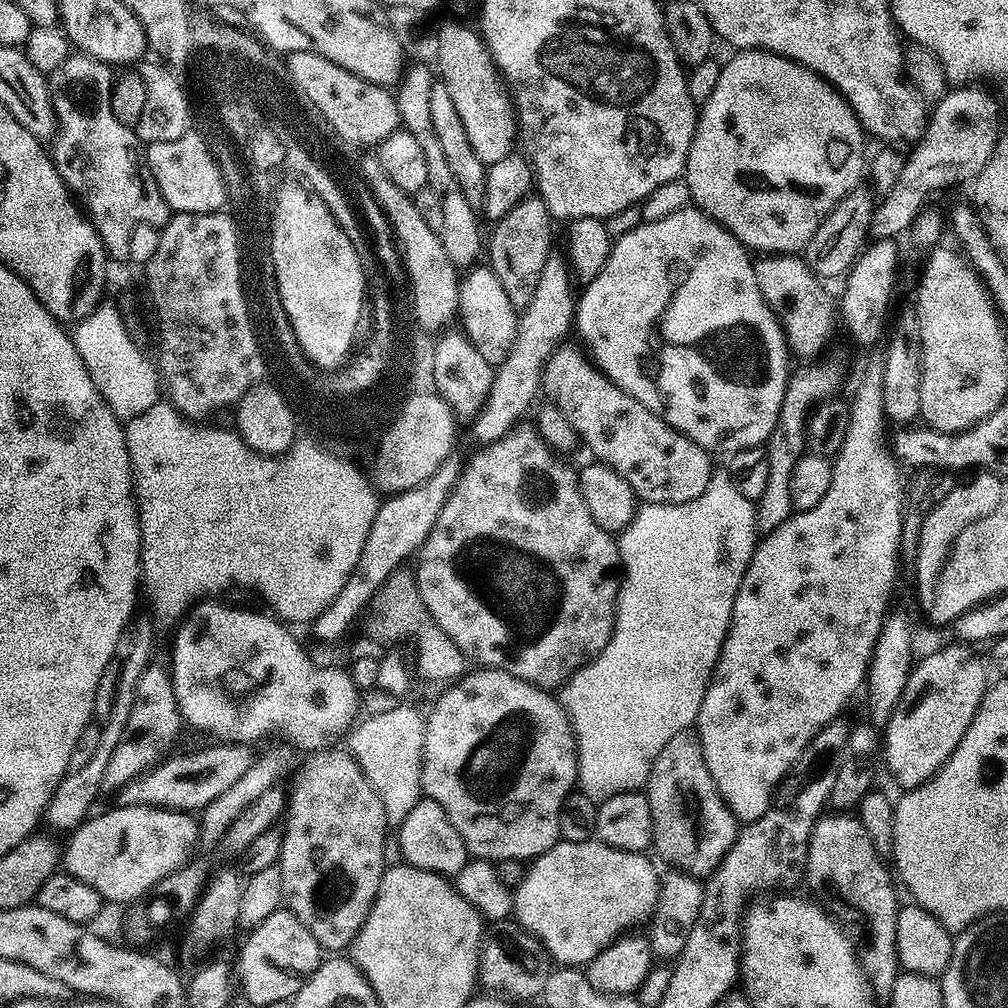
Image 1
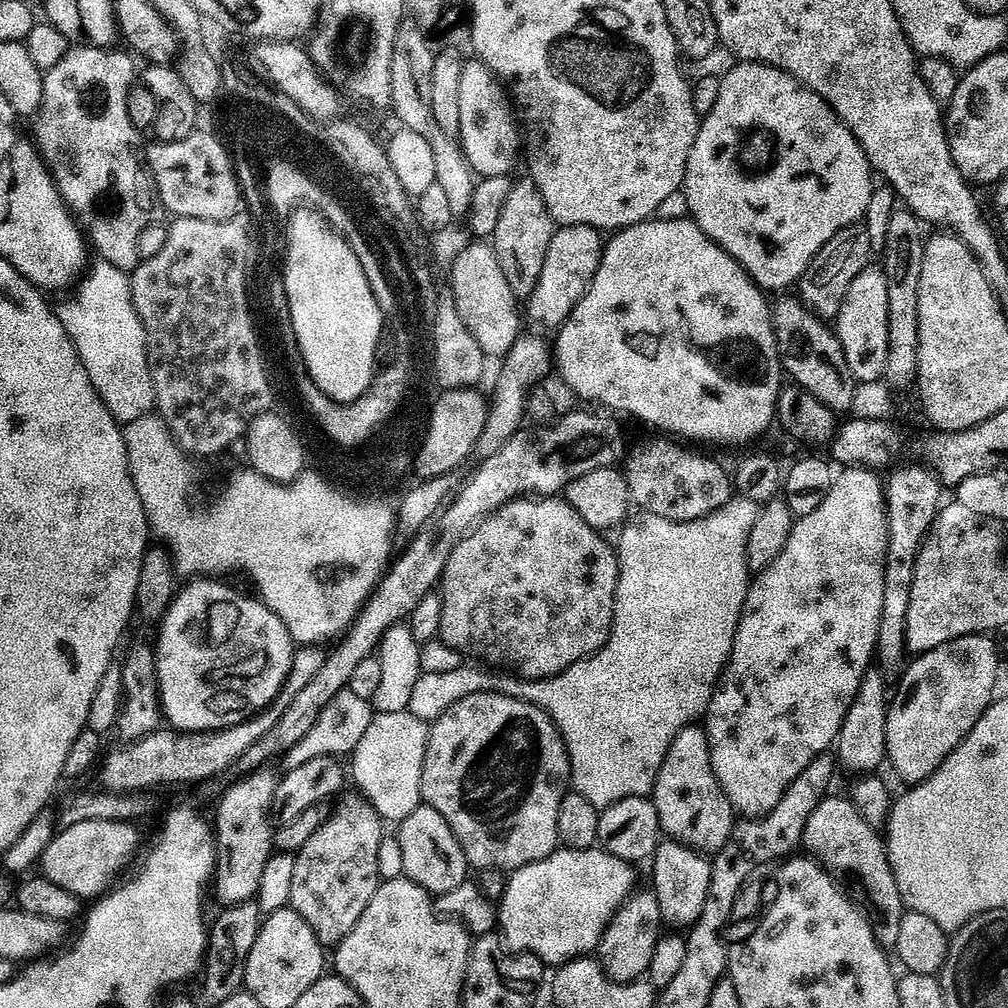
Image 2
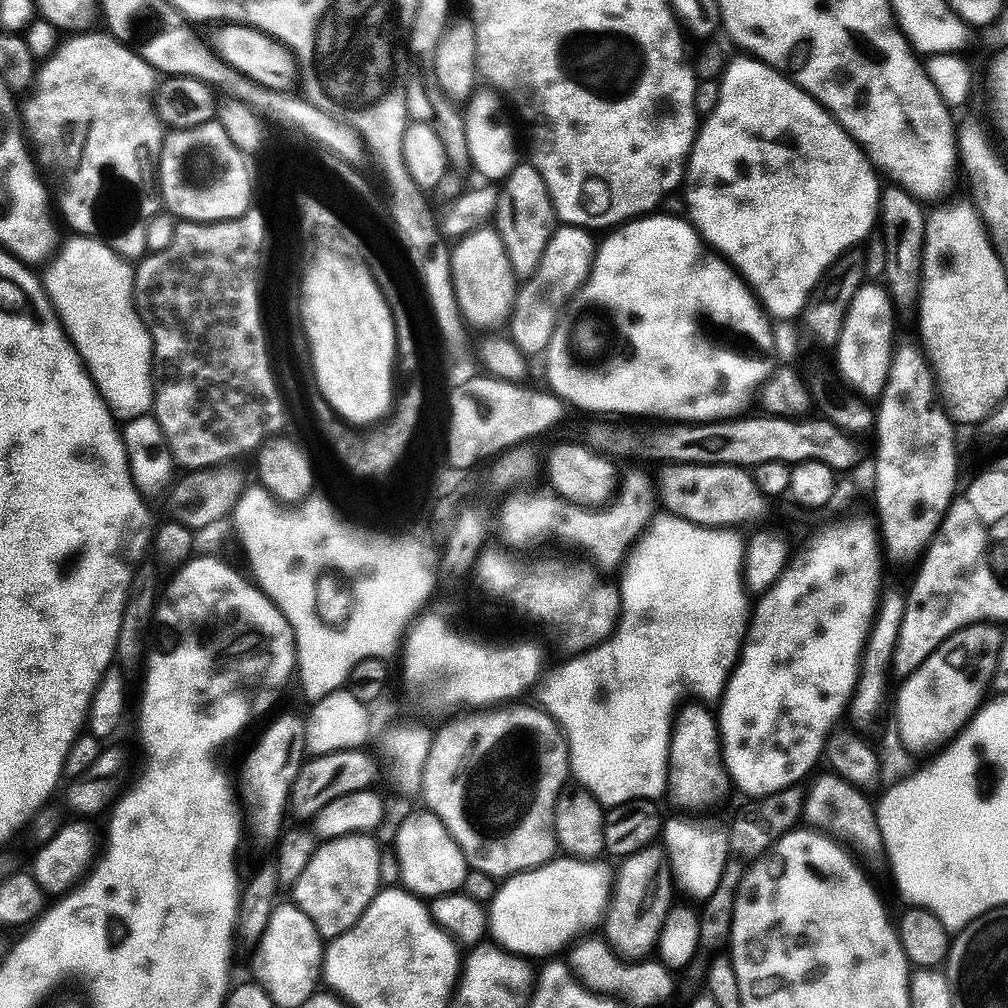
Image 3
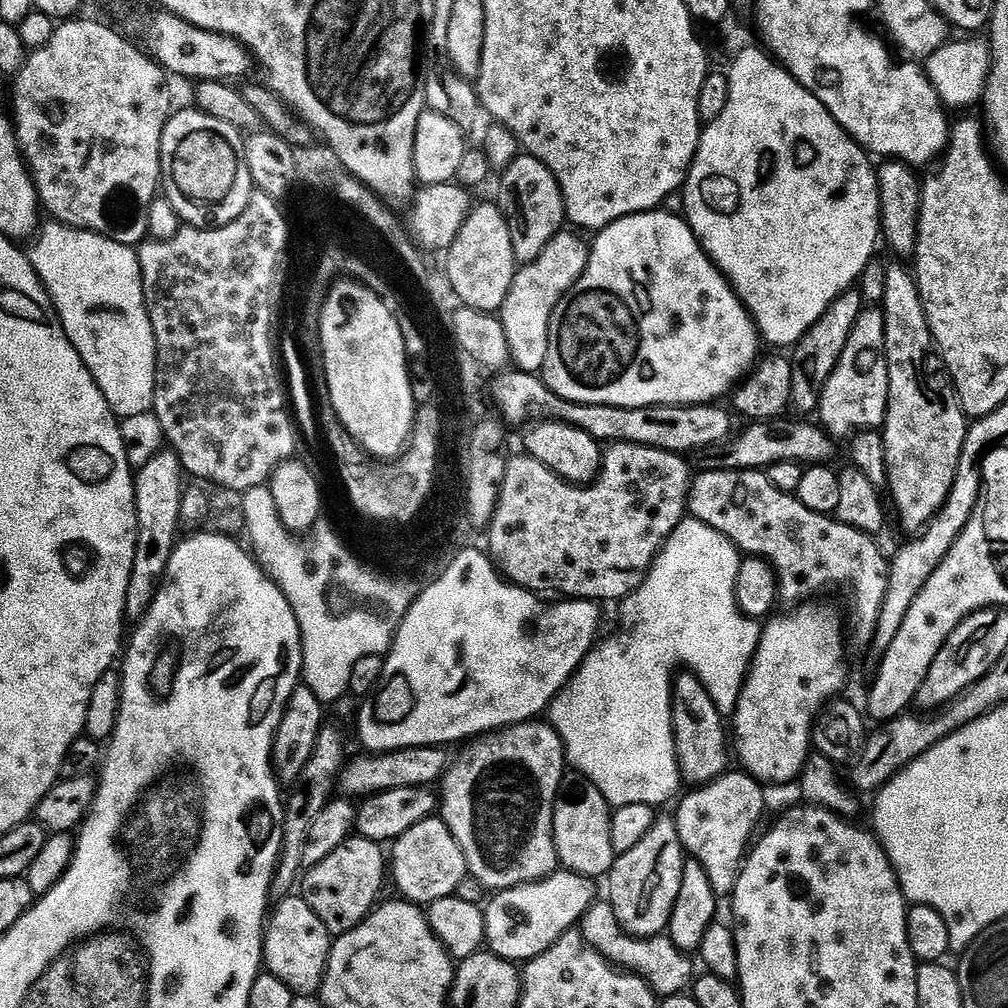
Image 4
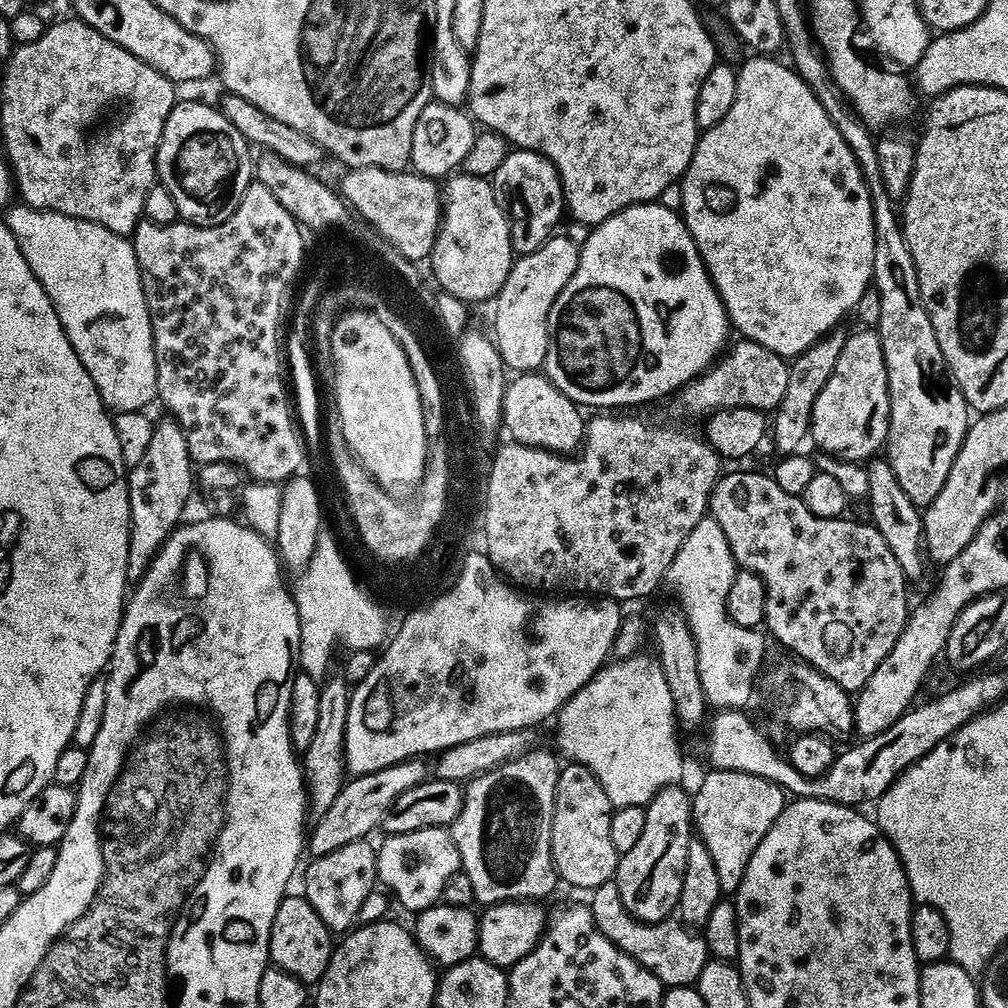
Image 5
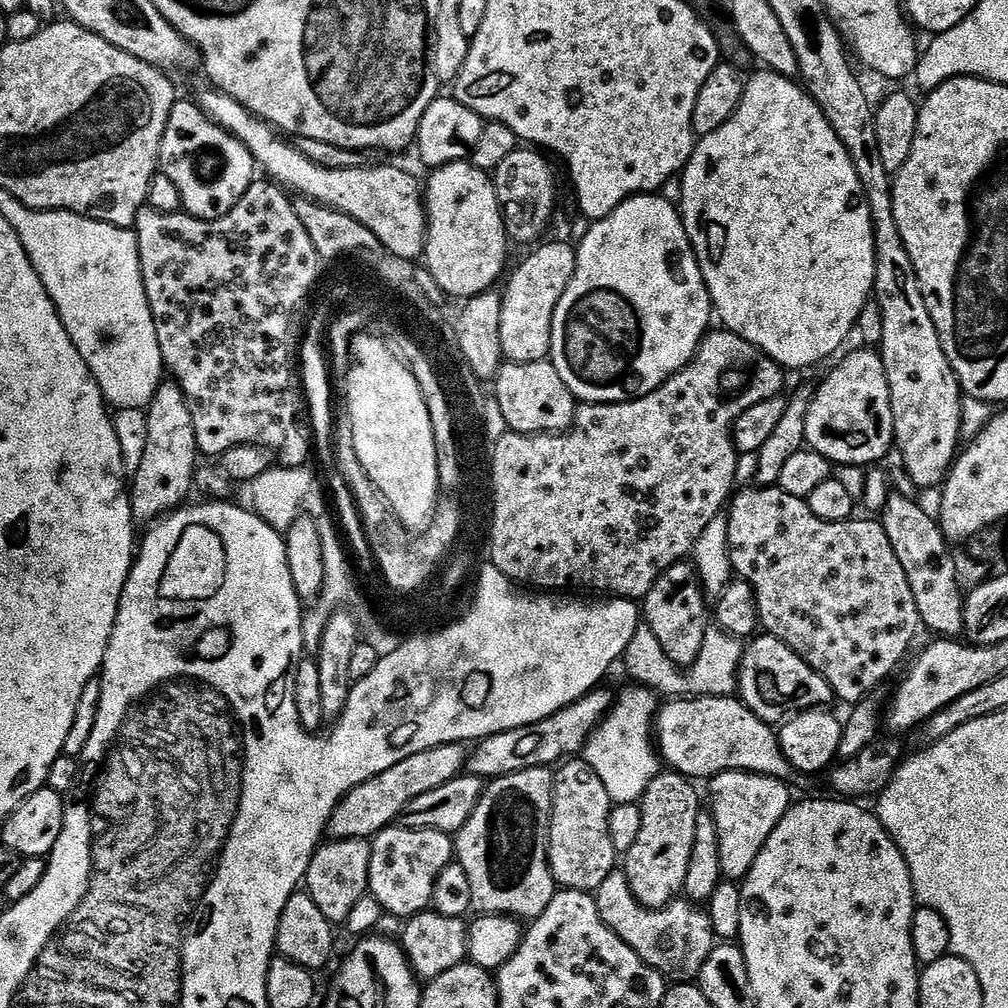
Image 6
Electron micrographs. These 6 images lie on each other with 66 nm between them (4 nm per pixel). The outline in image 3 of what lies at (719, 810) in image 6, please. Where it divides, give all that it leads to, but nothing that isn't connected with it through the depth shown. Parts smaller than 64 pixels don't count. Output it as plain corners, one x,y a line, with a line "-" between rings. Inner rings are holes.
665,819
662,833
662,847
668,854
668,866
677,889
688,896
704,892
705,897
713,896
722,886
722,878
730,863
730,836
727,831
703,824
700,820

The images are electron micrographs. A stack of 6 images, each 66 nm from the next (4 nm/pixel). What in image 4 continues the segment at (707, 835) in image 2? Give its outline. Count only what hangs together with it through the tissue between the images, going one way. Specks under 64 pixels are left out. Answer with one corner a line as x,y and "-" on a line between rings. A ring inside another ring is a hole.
687,670
681,671
672,682
672,733
676,739
676,757
680,763
680,774
687,783
689,780
689,785
709,784
729,771
730,736
726,731
725,717
716,709
716,704
710,698
706,686
702,686
699,678

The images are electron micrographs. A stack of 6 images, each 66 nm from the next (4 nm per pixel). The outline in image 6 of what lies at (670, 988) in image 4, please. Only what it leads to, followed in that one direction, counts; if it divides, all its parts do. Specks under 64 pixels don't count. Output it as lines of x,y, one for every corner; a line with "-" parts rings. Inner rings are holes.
613,870
606,882
596,888
594,895
602,922
606,922
626,946
634,949
646,966
658,970
666,978
679,978
684,982
699,977
702,966
706,966
706,958
710,958
718,943
707,911
700,909
699,912
696,909
699,907
687,898
677,898
664,908
642,906
642,902
634,898
623,870

